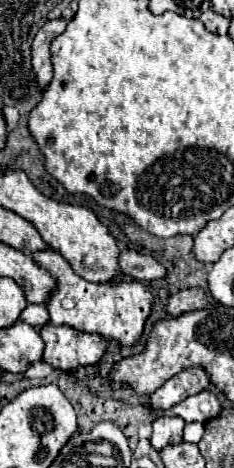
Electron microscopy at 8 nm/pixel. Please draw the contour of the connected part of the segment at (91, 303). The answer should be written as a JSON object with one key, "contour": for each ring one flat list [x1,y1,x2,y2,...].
{"contour":[[41,250,41,252,31,252,31,258,37,266,45,268,53,280,55,280,55,290,49,294,47,310,49,310,49,322,59,326,67,324,75,330,81,332,97,332,103,338,113,338,125,346,135,344,141,338,145,320,151,312,153,304,153,294,151,290,141,284,141,282,87,282,81,276,77,276,71,266,65,262,61,254,55,250]]}

